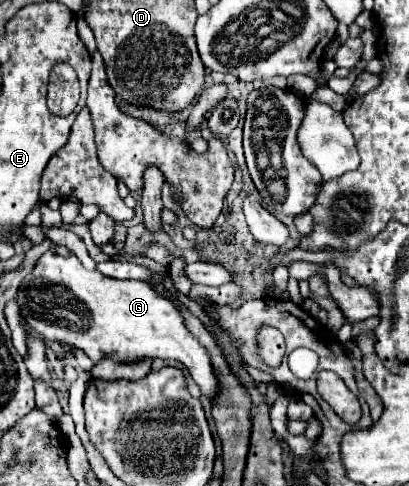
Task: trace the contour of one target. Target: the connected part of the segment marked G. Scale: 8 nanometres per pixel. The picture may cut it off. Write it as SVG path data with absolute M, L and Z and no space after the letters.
M51 244L33 272L21 282L17 304L29 328L43 340L69 342L81 348L93 364L109 356L123 364L155 358L177 360L189 370L203 396L215 400L219 394L219 380L207 348L187 330L173 302L159 296L147 282L115 280L97 270L89 272L65 246Z

